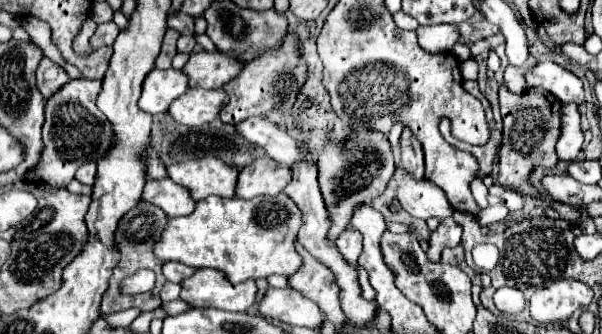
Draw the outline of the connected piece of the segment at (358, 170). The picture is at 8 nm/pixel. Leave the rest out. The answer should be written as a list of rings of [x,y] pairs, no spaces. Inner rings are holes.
[[[356,130],[344,146],[326,146],[320,152],[318,160],[320,168],[320,190],[326,202],[326,208],[332,214],[334,226],[330,228],[330,238],[338,238],[338,234],[350,224],[350,214],[362,202],[370,202],[374,196],[382,194],[388,180],[394,172],[394,156],[390,144],[384,134],[370,134],[368,130]]]

